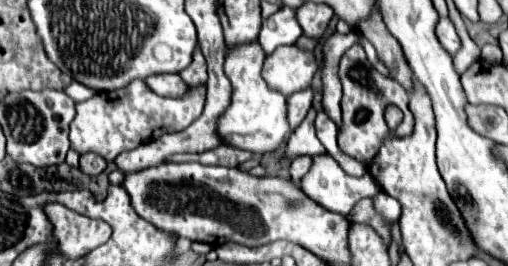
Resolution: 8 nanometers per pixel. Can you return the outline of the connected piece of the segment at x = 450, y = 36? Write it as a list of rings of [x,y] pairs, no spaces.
[[[440,18],[436,34],[438,34],[438,40],[442,42],[442,46],[444,46],[450,54],[456,54],[456,52],[460,50],[462,42],[460,42],[460,38],[458,38],[458,34],[456,34],[456,28],[454,28],[454,24],[450,22],[450,18]]]

